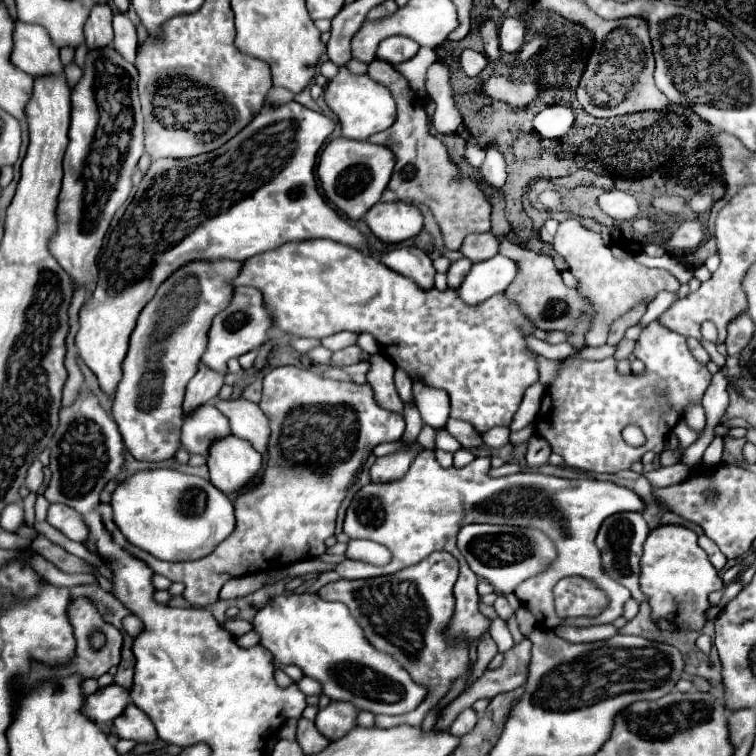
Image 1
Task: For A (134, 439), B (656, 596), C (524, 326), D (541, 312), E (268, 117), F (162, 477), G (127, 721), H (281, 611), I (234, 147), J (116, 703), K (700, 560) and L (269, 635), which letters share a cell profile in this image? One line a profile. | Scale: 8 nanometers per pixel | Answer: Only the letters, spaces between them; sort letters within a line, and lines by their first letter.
A
B K
C
D
E I
F
G
H L
J

